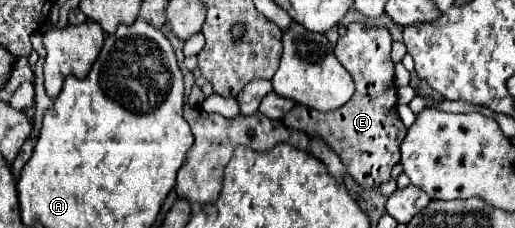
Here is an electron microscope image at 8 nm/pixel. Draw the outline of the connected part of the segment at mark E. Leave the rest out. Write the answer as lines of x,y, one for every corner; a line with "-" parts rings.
352,23
344,37
338,39
334,53
344,69
352,75
356,91
352,99
336,111
322,113
304,105
296,105
282,119
286,127
294,127
310,133
310,137
322,139
344,163
346,171
362,187
378,187
390,179
392,167
400,161
398,145
406,135
406,127
396,113
396,85
394,85
394,61
390,57
392,37
384,27
364,27

